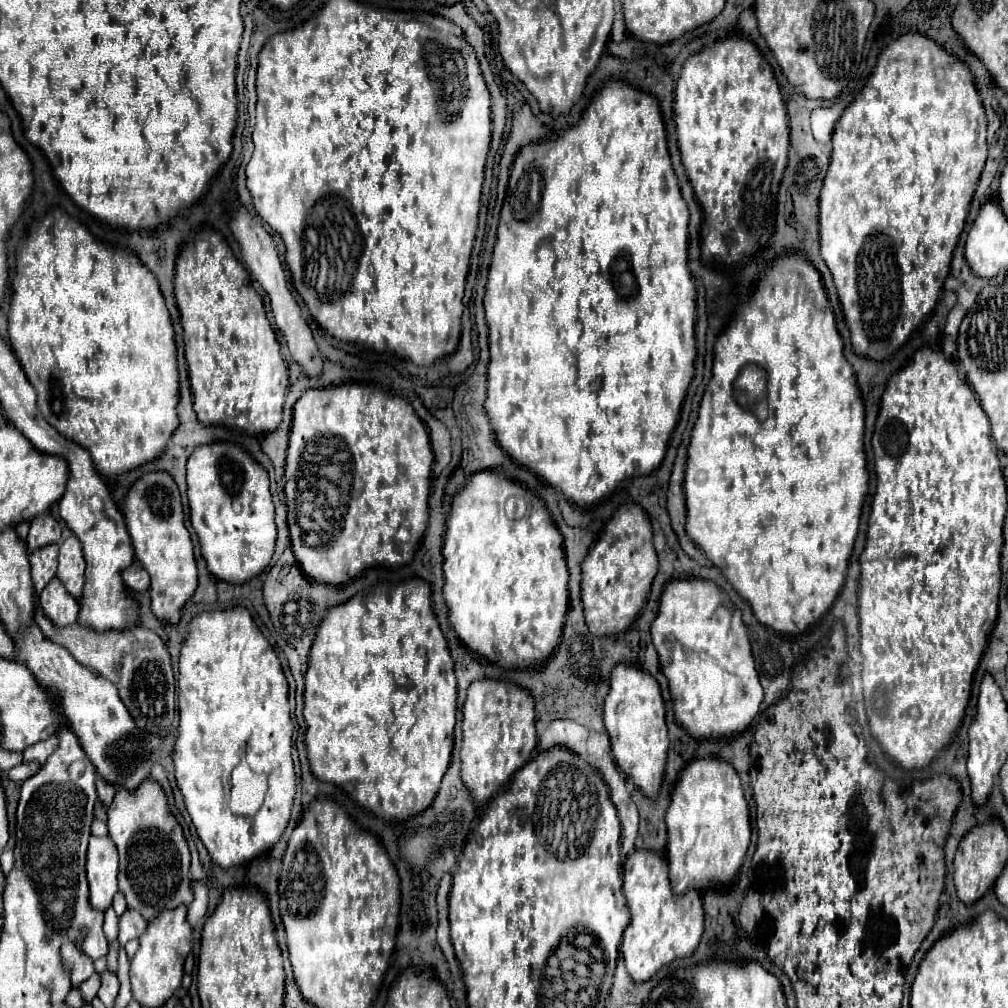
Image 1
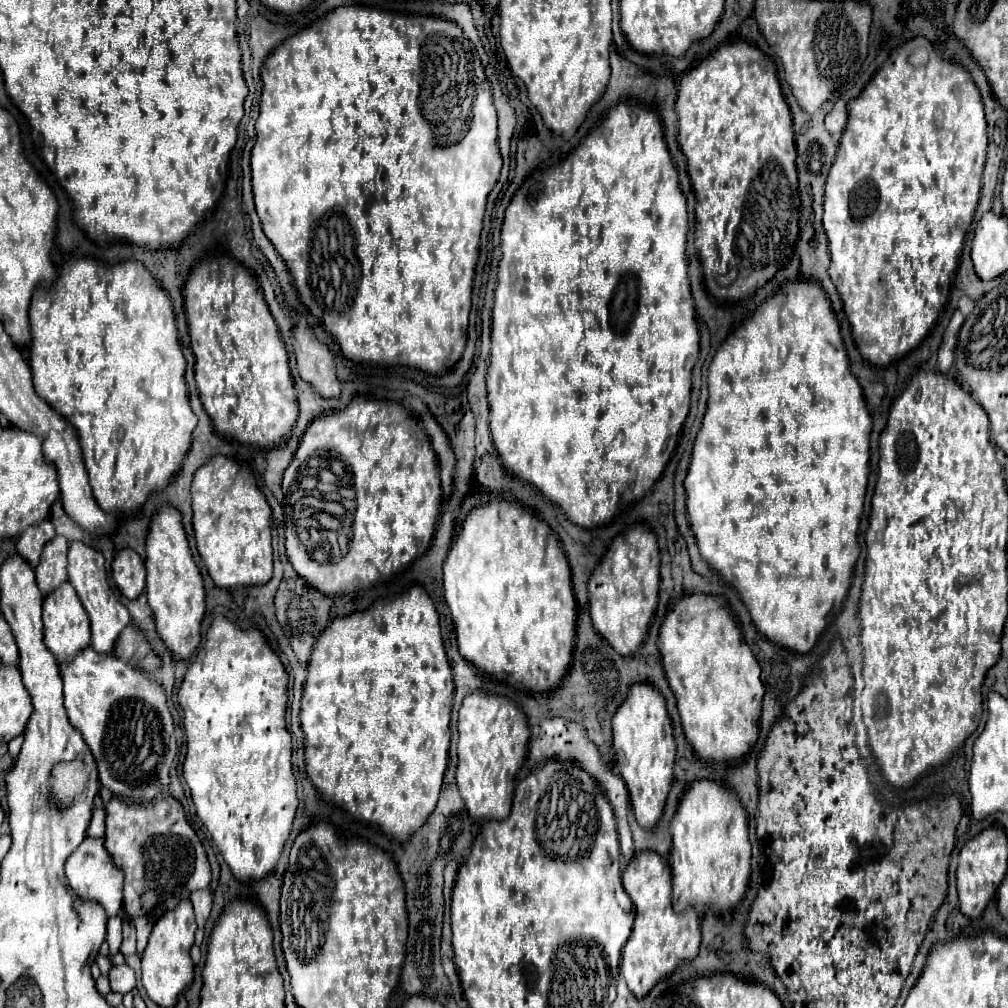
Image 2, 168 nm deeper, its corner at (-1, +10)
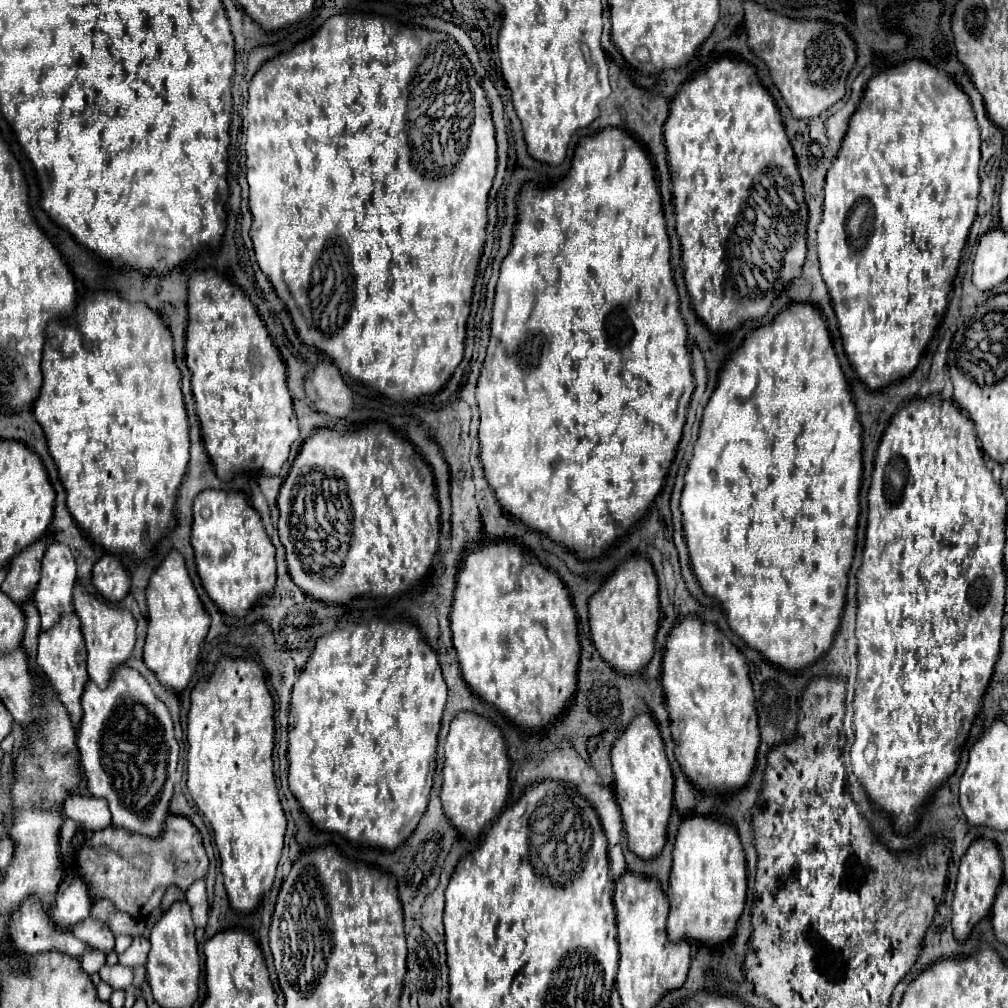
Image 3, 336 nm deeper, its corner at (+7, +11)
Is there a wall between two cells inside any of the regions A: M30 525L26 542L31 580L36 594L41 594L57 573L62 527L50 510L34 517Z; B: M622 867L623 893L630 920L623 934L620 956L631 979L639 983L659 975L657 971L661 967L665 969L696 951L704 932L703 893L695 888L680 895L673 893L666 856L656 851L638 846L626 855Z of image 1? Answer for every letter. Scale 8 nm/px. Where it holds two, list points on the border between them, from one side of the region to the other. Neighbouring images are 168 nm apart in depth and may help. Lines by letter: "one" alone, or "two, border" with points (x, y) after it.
A: two, border (58, 543), (56, 541), (49, 542), (30, 553)
B: one

